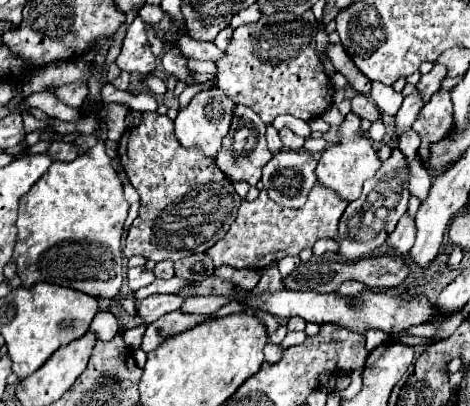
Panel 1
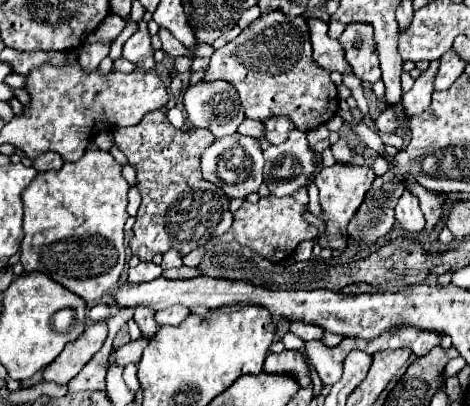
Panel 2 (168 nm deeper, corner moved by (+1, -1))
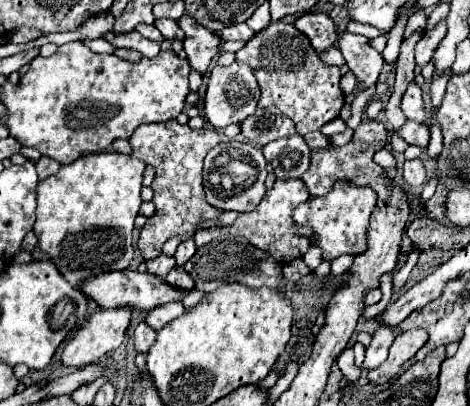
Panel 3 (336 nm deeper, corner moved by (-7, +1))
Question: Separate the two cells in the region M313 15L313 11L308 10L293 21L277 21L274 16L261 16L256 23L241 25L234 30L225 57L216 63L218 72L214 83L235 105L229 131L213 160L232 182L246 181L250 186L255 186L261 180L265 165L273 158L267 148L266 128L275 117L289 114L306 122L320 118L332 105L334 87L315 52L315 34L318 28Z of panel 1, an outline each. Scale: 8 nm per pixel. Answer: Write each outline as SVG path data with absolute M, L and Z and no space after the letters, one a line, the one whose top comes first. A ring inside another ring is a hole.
M308 10L295 17L293 21L277 21L274 16L261 16L256 23L237 27L231 37L225 57L216 63L218 70L214 78L216 87L225 92L226 97L233 100L235 104L246 105L257 113L267 126L275 117L282 114L293 115L305 122L320 118L320 115L332 105L334 87L315 52L315 34L318 28L313 15L313 11Z
M241 103L234 105L229 131L222 140L217 156L213 159L218 169L230 181L246 181L250 186L255 186L261 180L265 165L268 165L273 158L272 153L267 148L266 128L266 123L263 123L257 113L254 113L249 107Z

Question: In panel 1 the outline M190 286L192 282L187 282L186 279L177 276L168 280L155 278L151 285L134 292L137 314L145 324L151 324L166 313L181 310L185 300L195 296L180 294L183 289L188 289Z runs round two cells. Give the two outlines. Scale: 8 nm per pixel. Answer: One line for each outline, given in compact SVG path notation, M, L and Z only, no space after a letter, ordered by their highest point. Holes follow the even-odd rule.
M177 276L168 280L155 278L151 285L147 285L147 287L143 287L138 291L135 291L134 298L135 301L138 301L149 297L149 295L154 295L154 293L180 294L183 289L188 289L190 286L192 286L192 282L187 282L186 279Z
M154 293L154 295L137 301L137 314L145 324L151 324L166 313L181 310L185 300L194 296L194 294Z

